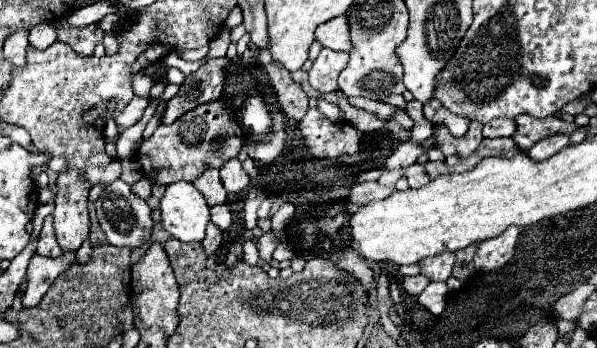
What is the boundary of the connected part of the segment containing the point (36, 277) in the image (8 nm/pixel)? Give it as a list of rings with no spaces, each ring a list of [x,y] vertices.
[[[66,251],[60,258],[46,258],[40,254],[34,254],[28,264],[28,286],[24,292],[24,306],[34,306],[40,302],[40,298],[48,292],[52,282],[76,260],[76,252]]]

